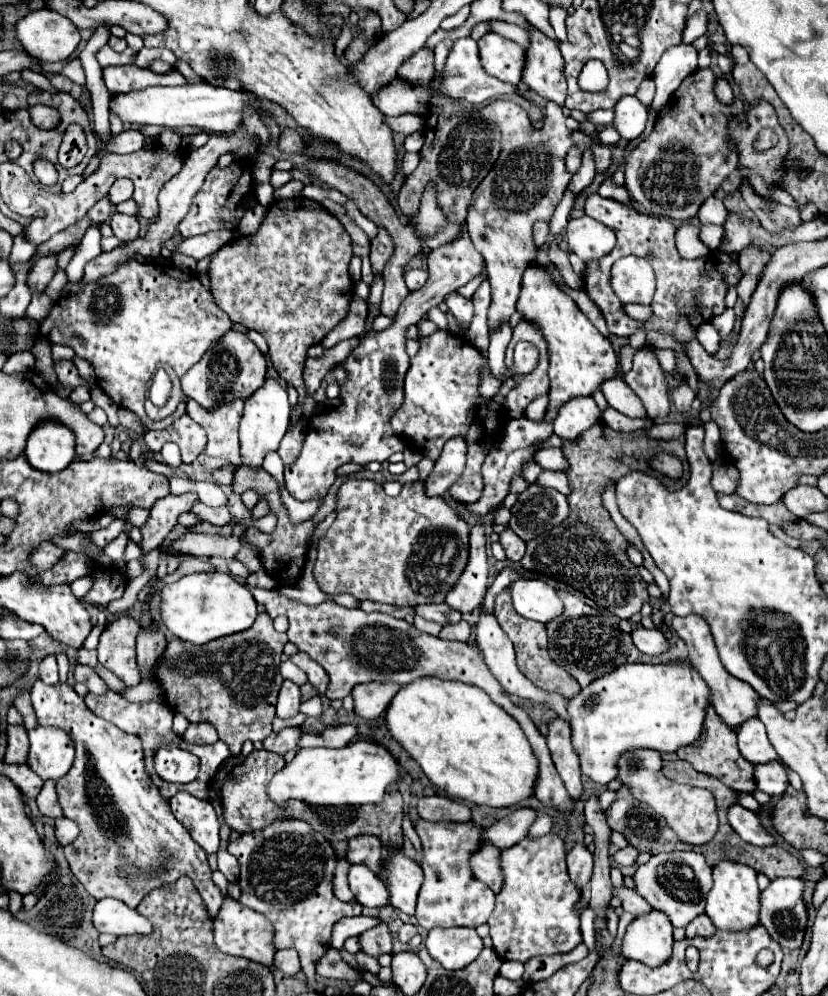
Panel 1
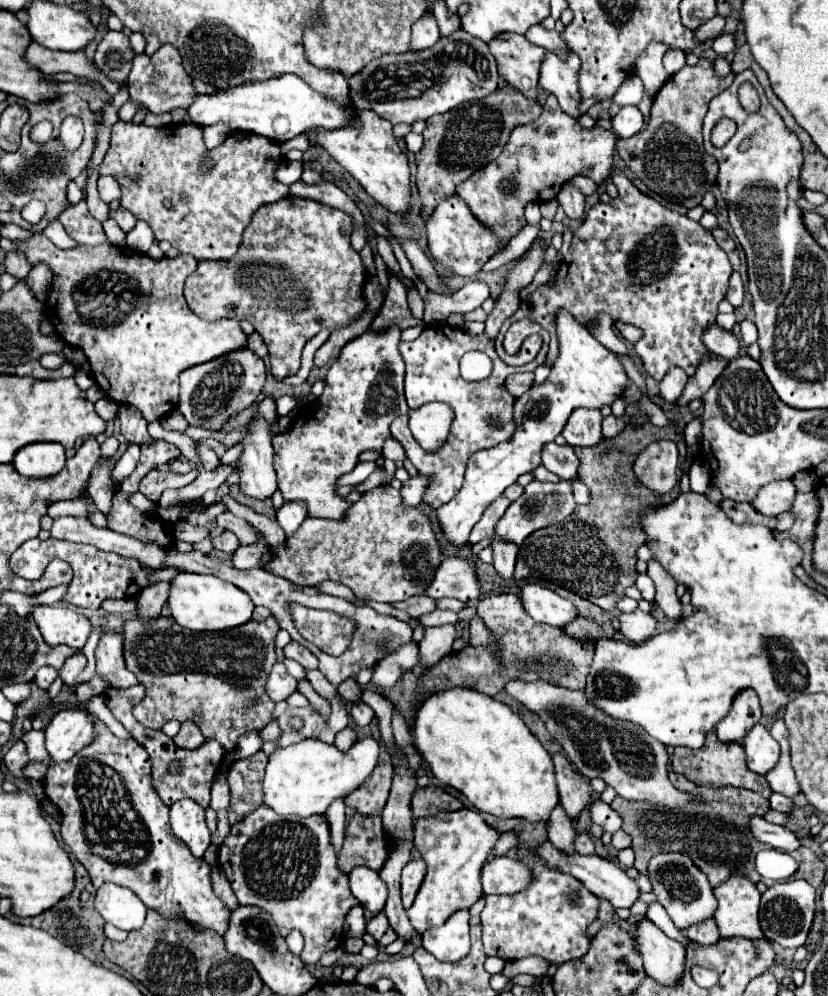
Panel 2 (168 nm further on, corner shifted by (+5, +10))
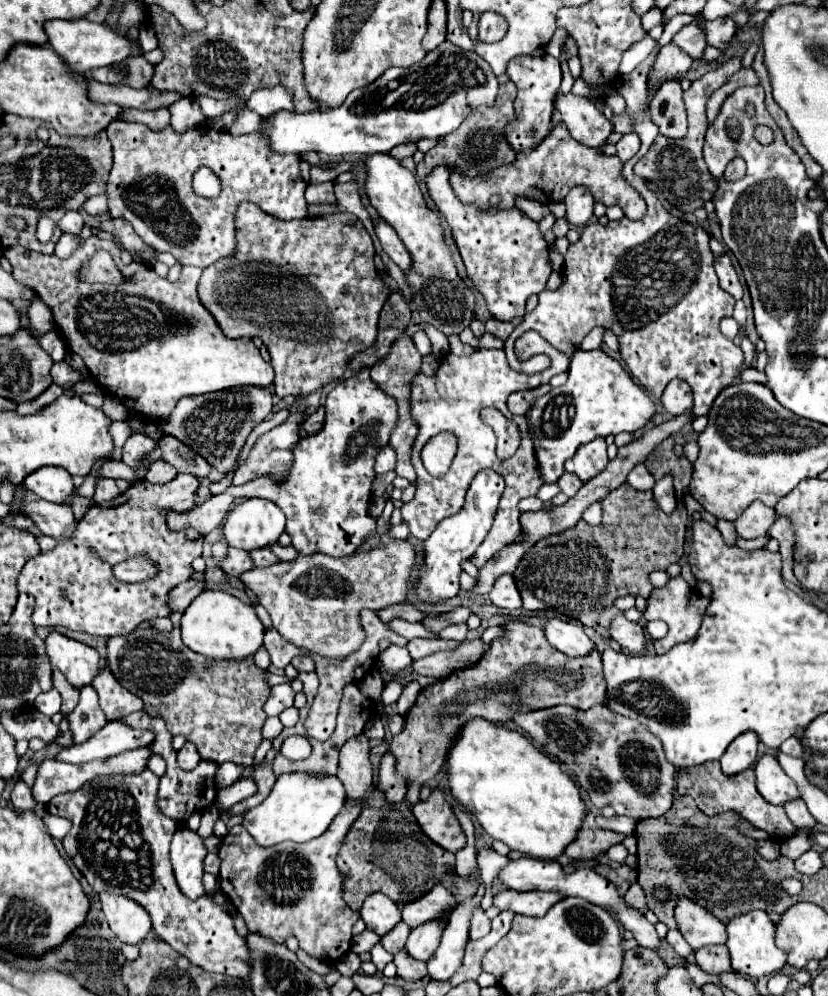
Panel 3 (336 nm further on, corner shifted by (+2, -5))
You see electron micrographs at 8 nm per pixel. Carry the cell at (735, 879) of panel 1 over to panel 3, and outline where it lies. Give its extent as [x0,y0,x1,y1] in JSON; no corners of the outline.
[727,910,787,978]

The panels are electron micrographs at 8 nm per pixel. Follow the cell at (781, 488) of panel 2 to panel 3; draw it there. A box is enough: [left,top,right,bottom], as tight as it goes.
[733,502,775,538]

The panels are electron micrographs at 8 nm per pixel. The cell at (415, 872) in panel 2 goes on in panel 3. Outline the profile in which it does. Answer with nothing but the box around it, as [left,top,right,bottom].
[401,884,457,928]

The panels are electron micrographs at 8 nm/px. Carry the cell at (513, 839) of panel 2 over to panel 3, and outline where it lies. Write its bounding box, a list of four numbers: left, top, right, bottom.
[427,898,473,980]

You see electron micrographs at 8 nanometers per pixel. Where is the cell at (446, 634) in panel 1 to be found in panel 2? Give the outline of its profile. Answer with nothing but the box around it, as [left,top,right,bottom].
[420,625,456,667]

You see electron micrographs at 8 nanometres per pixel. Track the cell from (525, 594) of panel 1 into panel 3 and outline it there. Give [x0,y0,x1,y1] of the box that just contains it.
[545,620,597,656]

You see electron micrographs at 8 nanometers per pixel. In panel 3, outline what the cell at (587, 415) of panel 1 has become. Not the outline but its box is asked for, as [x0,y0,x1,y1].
[573,438,609,484]

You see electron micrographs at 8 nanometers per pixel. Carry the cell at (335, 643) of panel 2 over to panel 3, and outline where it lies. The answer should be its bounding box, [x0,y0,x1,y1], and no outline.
[239,534,415,660]

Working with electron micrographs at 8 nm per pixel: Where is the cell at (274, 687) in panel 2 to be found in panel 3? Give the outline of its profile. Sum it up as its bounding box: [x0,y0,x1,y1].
[265,684,295,716]

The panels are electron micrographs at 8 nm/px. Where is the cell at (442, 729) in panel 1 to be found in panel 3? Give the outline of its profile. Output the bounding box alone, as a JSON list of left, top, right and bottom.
[447,718,589,860]

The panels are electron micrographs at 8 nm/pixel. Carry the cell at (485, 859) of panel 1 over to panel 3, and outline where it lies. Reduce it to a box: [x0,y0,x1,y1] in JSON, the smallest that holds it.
[493,890,565,918]

